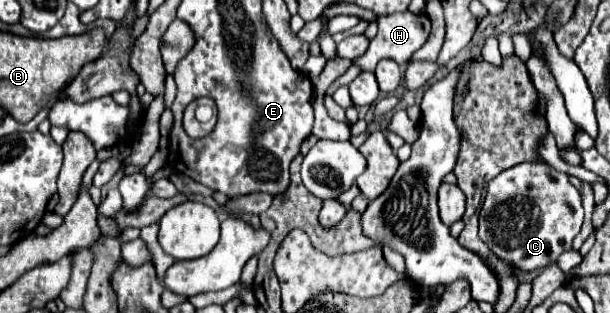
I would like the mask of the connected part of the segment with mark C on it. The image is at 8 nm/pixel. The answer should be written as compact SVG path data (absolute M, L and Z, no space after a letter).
M525 161L511 169L505 169L487 183L487 195L479 211L479 237L489 245L491 253L513 265L515 271L531 273L553 263L563 251L571 249L573 237L579 233L583 223L581 195L569 181L569 175L555 171L547 163Z

